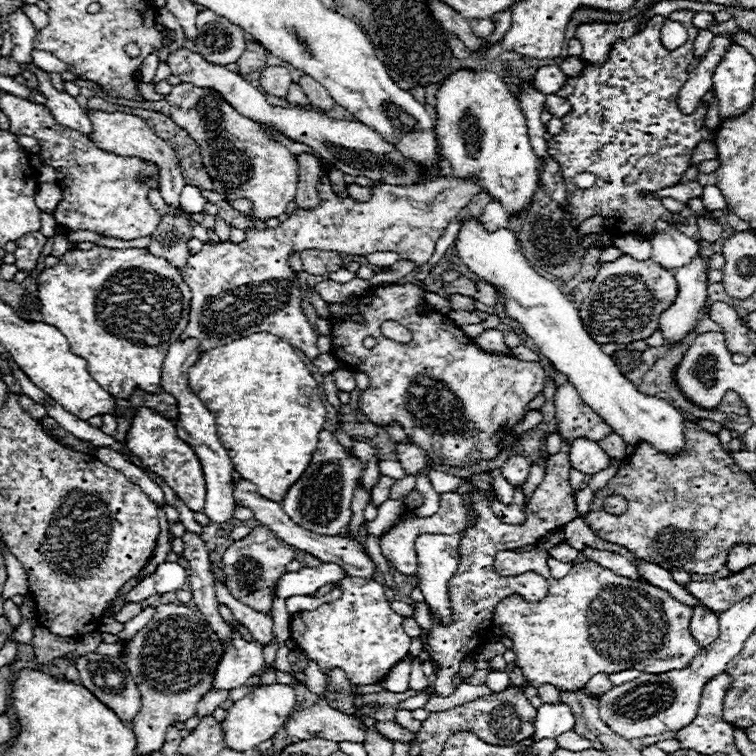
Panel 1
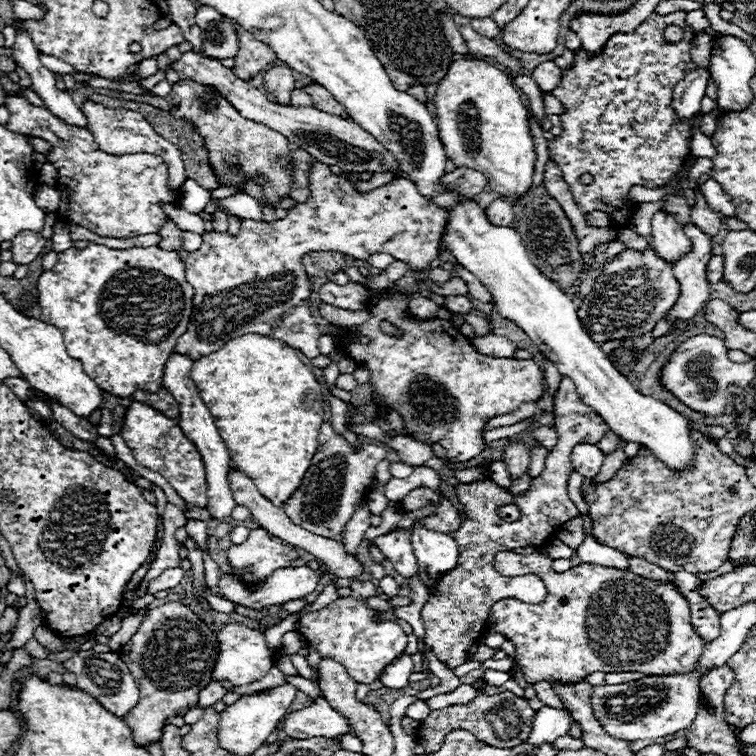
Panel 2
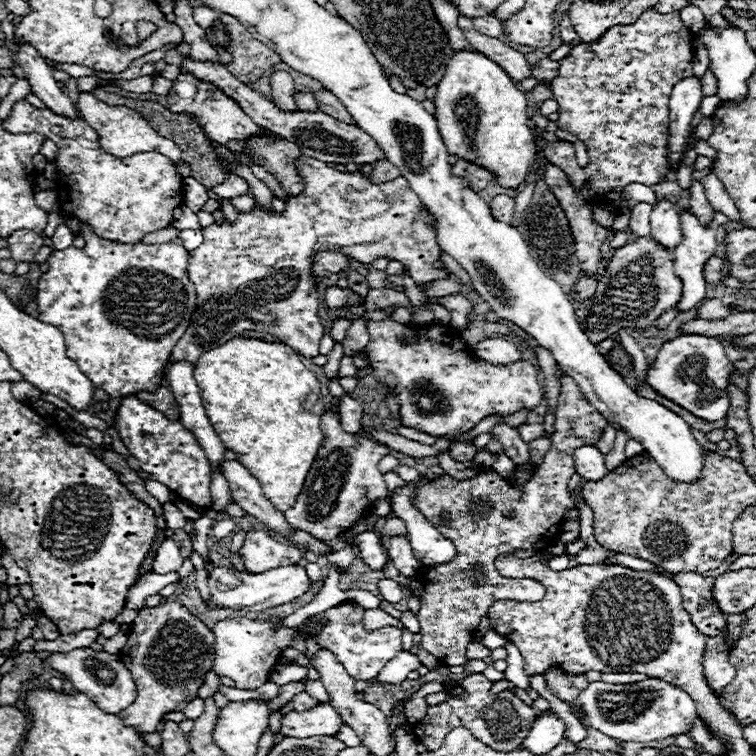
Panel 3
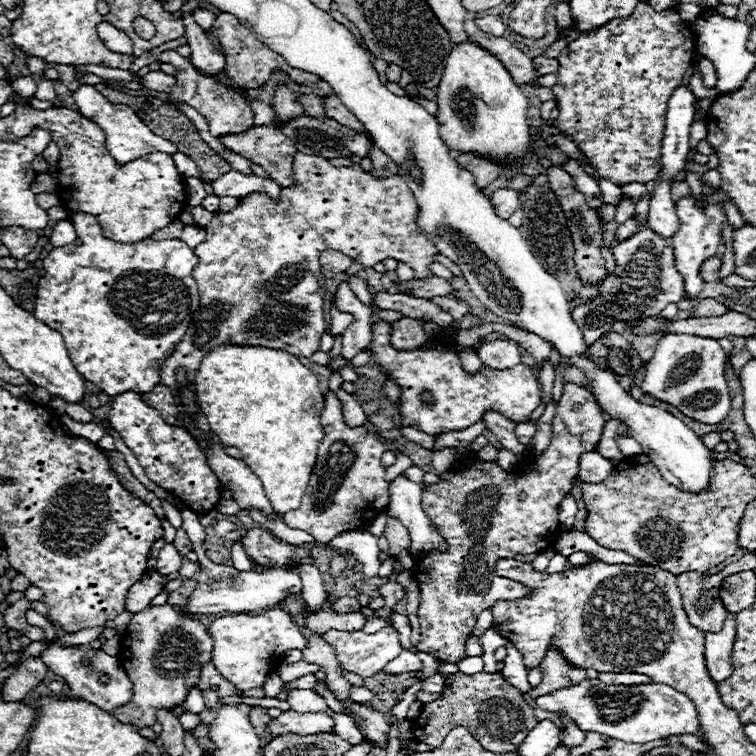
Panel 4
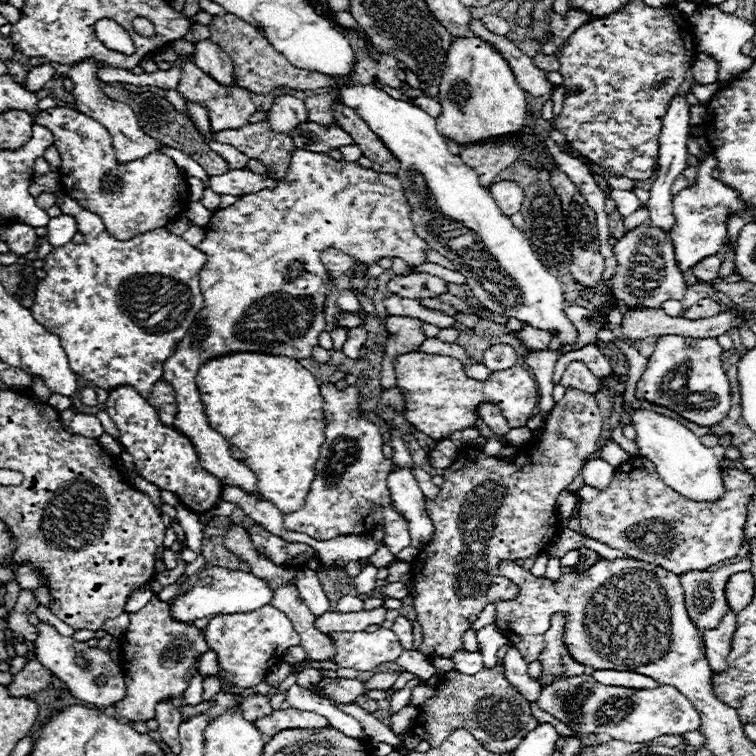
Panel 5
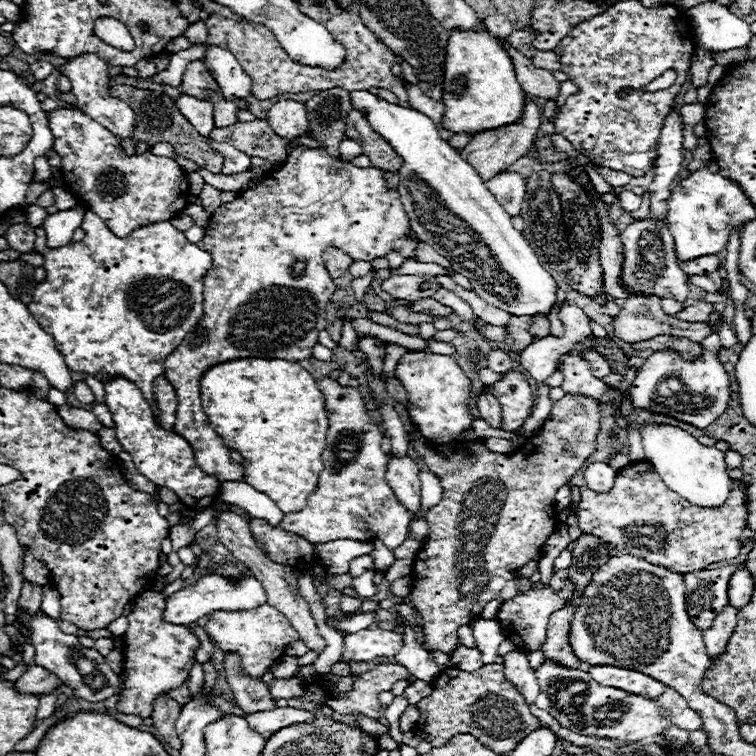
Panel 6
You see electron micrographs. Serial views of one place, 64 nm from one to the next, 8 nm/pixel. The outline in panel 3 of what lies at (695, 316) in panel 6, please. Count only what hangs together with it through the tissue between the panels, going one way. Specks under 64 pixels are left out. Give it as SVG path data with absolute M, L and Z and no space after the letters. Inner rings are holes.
M708 298L708 300L704 300L702 304L700 304L700 308L698 308L698 316L702 318L708 318L708 320L724 320L724 318L728 318L732 314L732 308L730 306L726 306L722 300L718 300L718 298Z

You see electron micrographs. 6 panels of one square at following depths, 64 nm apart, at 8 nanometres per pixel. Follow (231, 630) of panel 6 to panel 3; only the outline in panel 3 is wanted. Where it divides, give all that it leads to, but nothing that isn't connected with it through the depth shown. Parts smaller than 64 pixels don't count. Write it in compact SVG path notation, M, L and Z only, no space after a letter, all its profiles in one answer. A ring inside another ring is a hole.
M228 618L216 622L212 626L212 632L216 636L216 660L212 670L218 676L232 678L234 686L240 690L256 690L258 686L262 686L288 646L296 646L300 652L306 652L306 642L292 638L294 630L280 630L274 634L274 626L276 624L256 622L248 618Z

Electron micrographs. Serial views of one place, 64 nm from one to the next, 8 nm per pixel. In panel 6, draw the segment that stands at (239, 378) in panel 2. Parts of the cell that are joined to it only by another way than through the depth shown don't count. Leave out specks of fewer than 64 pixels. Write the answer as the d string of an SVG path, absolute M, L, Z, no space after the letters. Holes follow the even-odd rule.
M238 358L222 364L214 364L200 378L202 408L208 416L210 428L228 444L228 448L242 454L244 472L248 472L248 484L266 494L284 512L300 512L306 506L308 496L314 492L322 462L320 456L326 446L328 416L324 408L324 396L318 390L316 380L298 362L280 358Z

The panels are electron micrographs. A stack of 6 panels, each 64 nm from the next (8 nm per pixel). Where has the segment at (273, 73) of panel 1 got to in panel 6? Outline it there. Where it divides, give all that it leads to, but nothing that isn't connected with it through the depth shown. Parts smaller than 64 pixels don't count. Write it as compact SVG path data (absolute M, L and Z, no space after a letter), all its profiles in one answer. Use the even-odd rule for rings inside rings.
M296 100L276 102L270 108L266 120L272 126L272 130L278 136L284 136L286 140L294 140L296 136L300 136L308 130L306 106L304 106L304 102L296 102Z

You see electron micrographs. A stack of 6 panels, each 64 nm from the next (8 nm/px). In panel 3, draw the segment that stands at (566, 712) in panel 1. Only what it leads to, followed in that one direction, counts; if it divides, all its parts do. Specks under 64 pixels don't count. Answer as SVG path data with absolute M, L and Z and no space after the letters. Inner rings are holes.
M546 710L538 714L522 746L536 754L548 754L564 738L564 730L566 730L566 724L552 710Z

